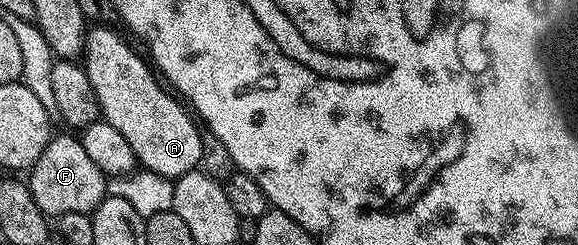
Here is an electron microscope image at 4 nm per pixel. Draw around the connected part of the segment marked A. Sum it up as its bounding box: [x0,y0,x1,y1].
[84,25,201,181]

